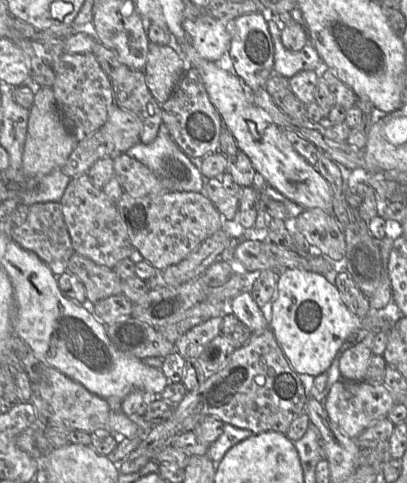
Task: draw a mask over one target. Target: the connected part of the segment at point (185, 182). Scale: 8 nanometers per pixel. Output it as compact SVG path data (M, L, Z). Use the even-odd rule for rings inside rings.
M163 124L153 142L138 142L125 153L148 167L167 190L203 191L205 179L199 167L180 150Z

